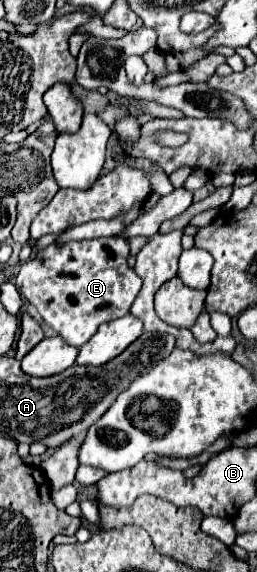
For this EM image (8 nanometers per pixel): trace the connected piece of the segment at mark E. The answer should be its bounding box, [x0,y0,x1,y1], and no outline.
[16,236,142,348]

